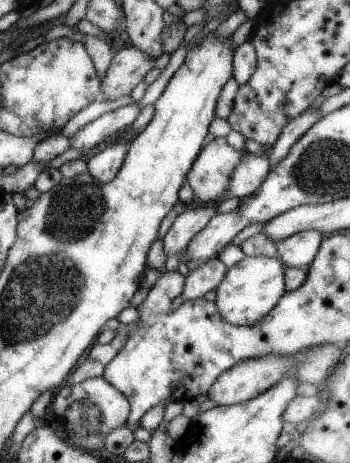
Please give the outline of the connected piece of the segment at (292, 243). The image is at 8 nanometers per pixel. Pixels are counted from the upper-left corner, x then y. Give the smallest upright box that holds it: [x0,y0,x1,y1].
[277,229,325,268]

